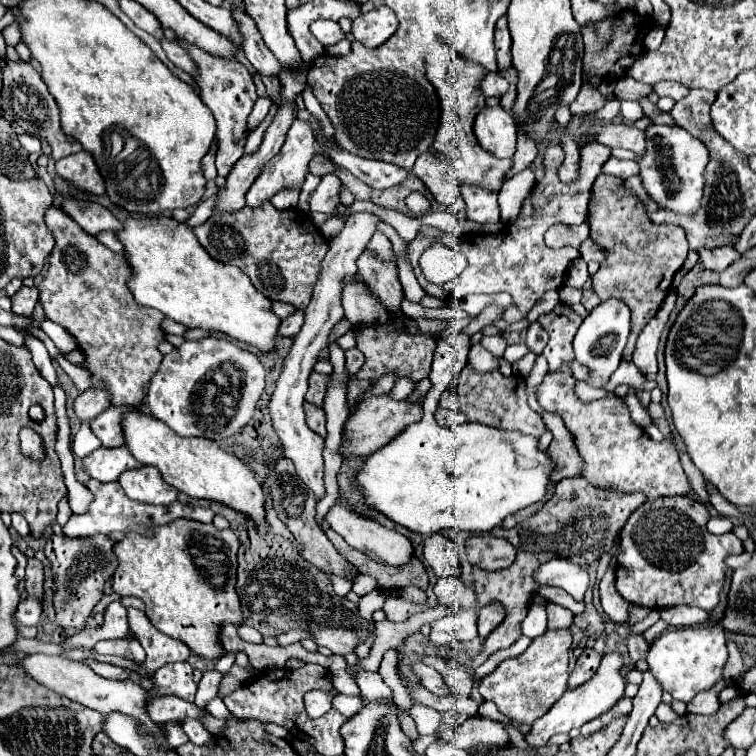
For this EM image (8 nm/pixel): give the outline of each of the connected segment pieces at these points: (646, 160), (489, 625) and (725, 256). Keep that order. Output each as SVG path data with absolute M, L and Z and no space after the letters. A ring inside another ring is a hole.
M650 124L644 132L646 132L646 152L644 152L644 156L638 158L644 190L664 210L672 210L672 212L684 214L684 216L696 214L700 210L700 200L704 196L704 184L706 184L704 172L710 162L708 148L680 126ZM666 154L668 154L668 160L666 160ZM666 164L670 164L674 168L676 176L680 178L680 184L676 186L676 190L672 190L672 194L668 194L668 186L664 186L664 176L662 176L662 168Z
M494 602L494 604L482 606L480 612L478 612L478 634L482 638L486 638L502 620L504 620L504 608L502 608L502 604Z
M712 248L712 250L700 250L700 262L704 268L708 270L716 270L716 272L724 272L730 262L736 262L740 258L740 254L734 248Z

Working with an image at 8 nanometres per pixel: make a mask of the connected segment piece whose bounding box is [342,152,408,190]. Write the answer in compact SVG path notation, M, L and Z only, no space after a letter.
M346 152L346 156L342 158L342 168L346 168L356 178L360 178L362 182L366 182L378 190L402 184L408 178L408 172L404 168L398 168L398 166L386 164L386 162L378 162L378 160L358 158L350 152Z

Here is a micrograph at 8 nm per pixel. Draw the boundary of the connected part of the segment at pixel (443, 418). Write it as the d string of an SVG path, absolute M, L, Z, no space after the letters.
M438 408L436 414L434 414L436 422L440 426L458 426L458 424L464 424L466 422L466 416L462 412L454 412L454 410L444 410L444 408Z

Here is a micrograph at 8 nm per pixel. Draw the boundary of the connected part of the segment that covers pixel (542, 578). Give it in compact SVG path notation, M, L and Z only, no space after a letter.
M554 558L542 564L536 570L534 580L538 584L564 588L570 596L574 596L574 600L582 600L586 592L584 588L588 588L590 584L590 576L582 566L576 566L570 560L562 560L562 558Z

